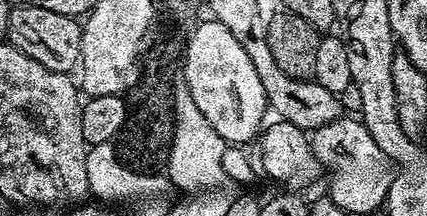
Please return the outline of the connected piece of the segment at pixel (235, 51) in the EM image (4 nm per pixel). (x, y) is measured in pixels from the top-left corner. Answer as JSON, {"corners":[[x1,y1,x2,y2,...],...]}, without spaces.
{"corners":[[213,20,201,22,189,31,190,39,184,45,184,61,180,66,181,77,186,80,197,108,226,144,247,144,253,138,255,141,264,126,262,117,268,114,264,84,256,76,248,52,244,52,240,40,224,24]]}

